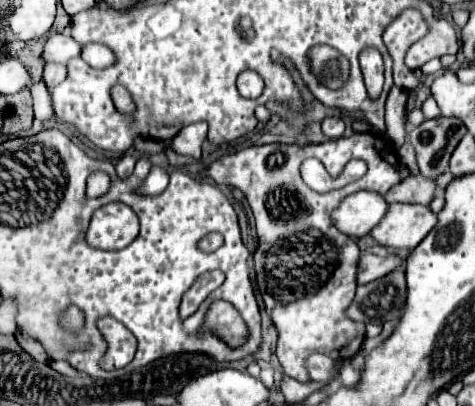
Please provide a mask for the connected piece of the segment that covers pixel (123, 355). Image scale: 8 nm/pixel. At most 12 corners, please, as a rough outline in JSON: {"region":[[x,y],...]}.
{"region":[[113,318],[97,328],[107,342],[99,366],[106,371],[127,366],[135,338]]}

